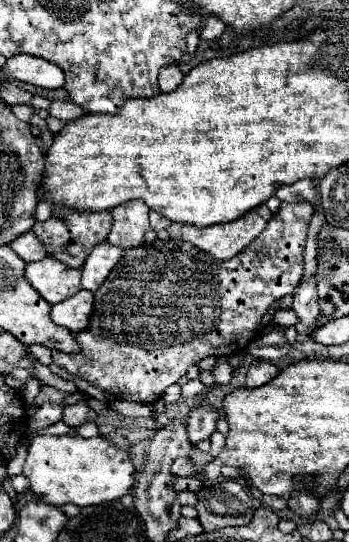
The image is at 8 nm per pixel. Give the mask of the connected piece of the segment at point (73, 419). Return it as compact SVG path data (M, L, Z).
M80 400L80 402L64 408L62 422L70 428L76 428L76 426L82 426L84 422L90 422L90 420L96 420L96 418L98 418L98 414L84 400Z

